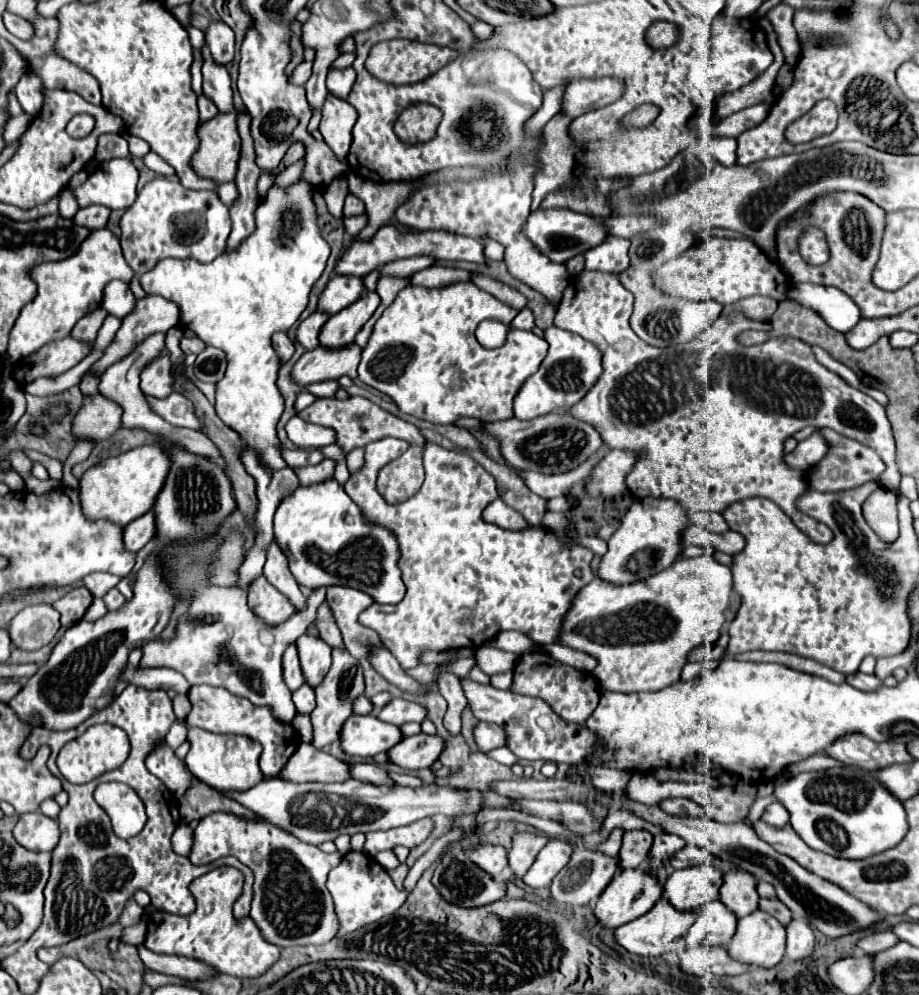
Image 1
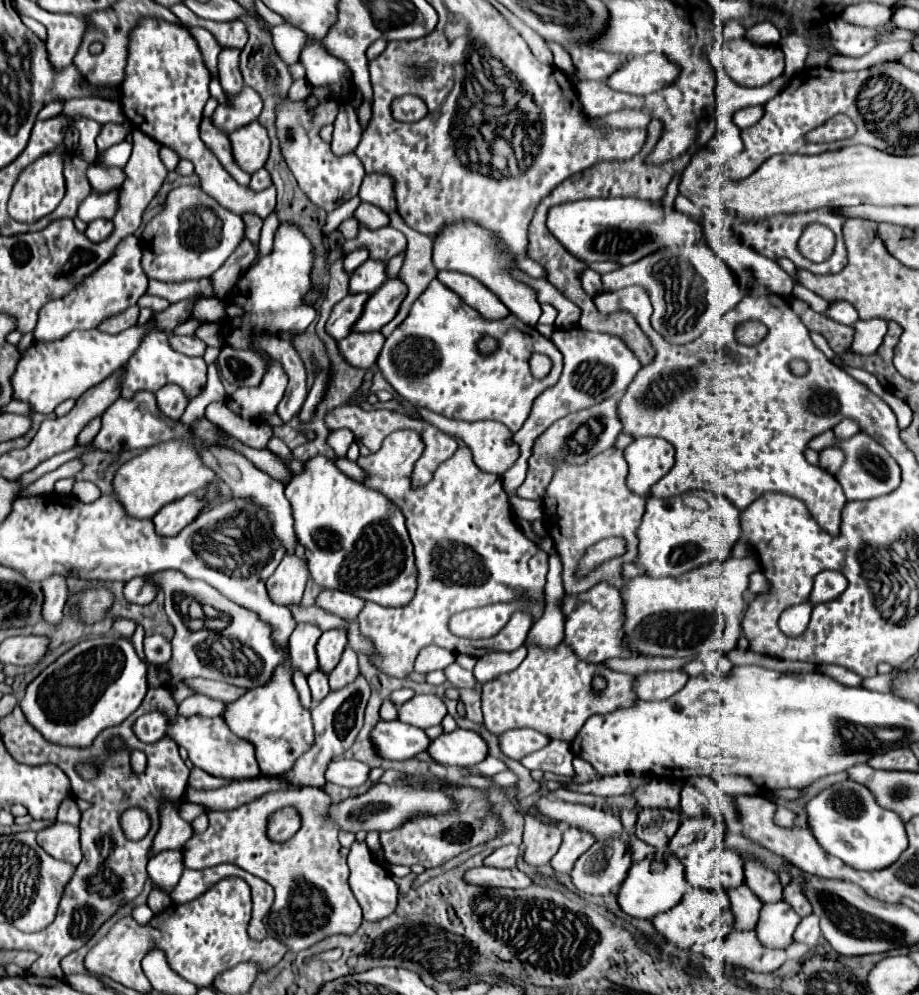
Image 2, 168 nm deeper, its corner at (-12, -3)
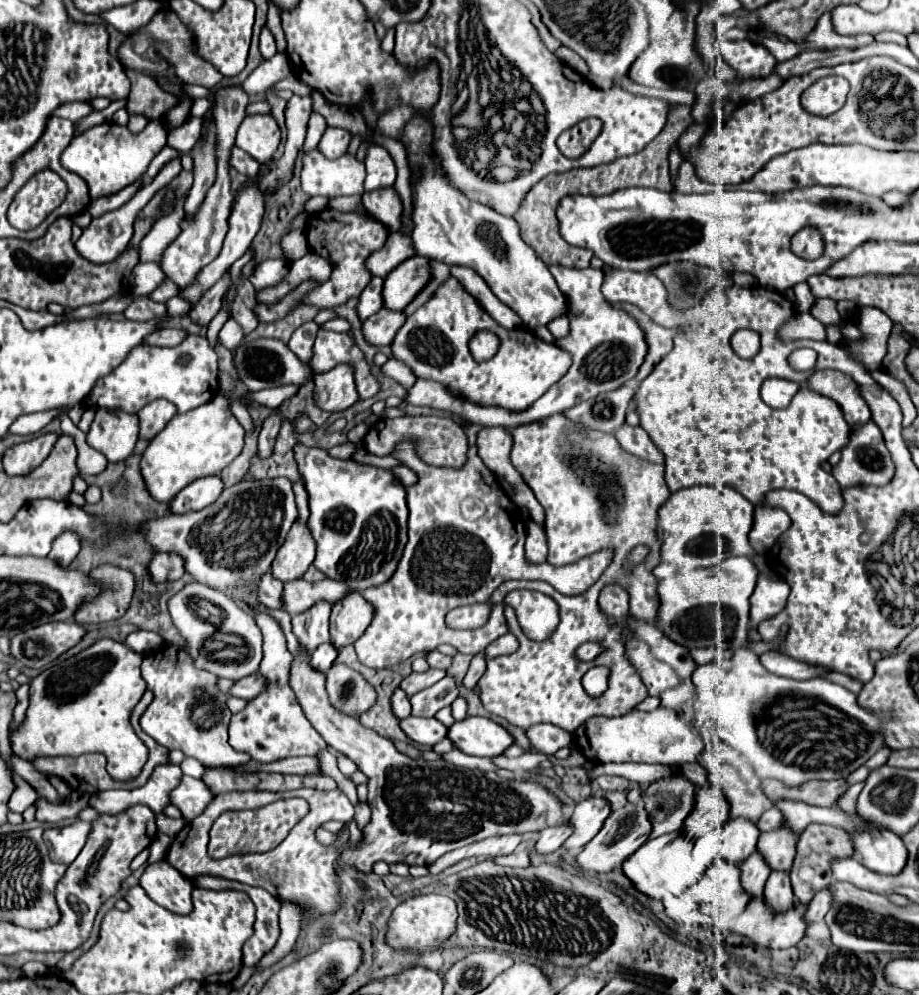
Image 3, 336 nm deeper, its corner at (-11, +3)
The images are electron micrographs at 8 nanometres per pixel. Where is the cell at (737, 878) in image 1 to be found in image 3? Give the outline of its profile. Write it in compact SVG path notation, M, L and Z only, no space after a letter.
M783 820L777 830L771 830L759 836L757 850L763 854L771 870L791 870L797 840L799 836Z

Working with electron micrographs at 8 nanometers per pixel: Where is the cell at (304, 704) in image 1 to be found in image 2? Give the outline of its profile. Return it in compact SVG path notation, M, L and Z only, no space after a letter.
M320 670L308 676L308 686L310 686L310 692L312 692L312 702L314 704L318 704L318 700L322 700L330 692L328 676L324 672L320 672Z

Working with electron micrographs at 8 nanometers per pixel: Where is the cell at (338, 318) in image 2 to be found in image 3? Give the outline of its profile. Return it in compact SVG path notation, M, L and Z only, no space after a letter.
M373 278L369 282L369 286L363 290L363 294L359 296L359 316L361 320L369 318L371 314L375 314L377 310L383 308L383 298L381 298L381 290L383 290L383 278Z

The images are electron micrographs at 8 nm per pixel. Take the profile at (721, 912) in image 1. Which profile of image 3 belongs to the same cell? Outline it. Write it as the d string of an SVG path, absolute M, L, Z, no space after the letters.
M753 852L745 862L739 864L739 868L741 868L743 888L749 892L751 898L763 895L765 882L769 878L769 866L761 858L761 854Z

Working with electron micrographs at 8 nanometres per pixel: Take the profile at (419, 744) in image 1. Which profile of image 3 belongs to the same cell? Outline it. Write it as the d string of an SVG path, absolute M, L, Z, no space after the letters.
M467 716L461 722L455 722L447 734L455 748L471 756L499 756L503 754L515 738L497 722L483 716Z

